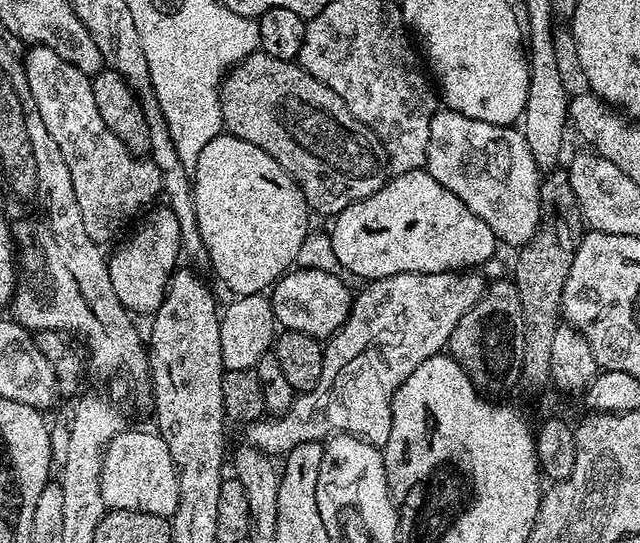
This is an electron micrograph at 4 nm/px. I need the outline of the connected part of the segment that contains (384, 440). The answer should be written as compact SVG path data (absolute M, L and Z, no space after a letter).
M451 272L448 274L397 274L371 281L362 291L357 291L350 304L350 315L335 334L325 343L324 372L314 390L299 393L292 408L281 416L266 416L249 423L249 445L263 450L271 456L285 456L292 448L309 442L322 442L322 426L326 432L345 432L363 438L379 448L390 445L392 432L392 400L394 394L433 354L441 354L447 349L460 316L468 312L487 293L487 283L482 283L478 272Z

